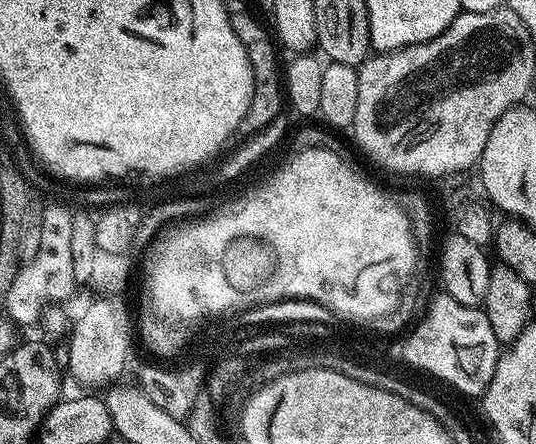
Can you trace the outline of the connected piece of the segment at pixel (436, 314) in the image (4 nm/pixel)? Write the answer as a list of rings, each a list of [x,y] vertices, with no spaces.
[[[438,293],[431,301],[426,316],[415,325],[404,343],[404,357],[415,372],[421,367],[430,368],[475,396],[479,396],[479,388],[492,381],[499,354],[500,344],[496,333],[492,333],[492,325],[488,325],[485,310],[460,305],[456,297],[445,293]]]

